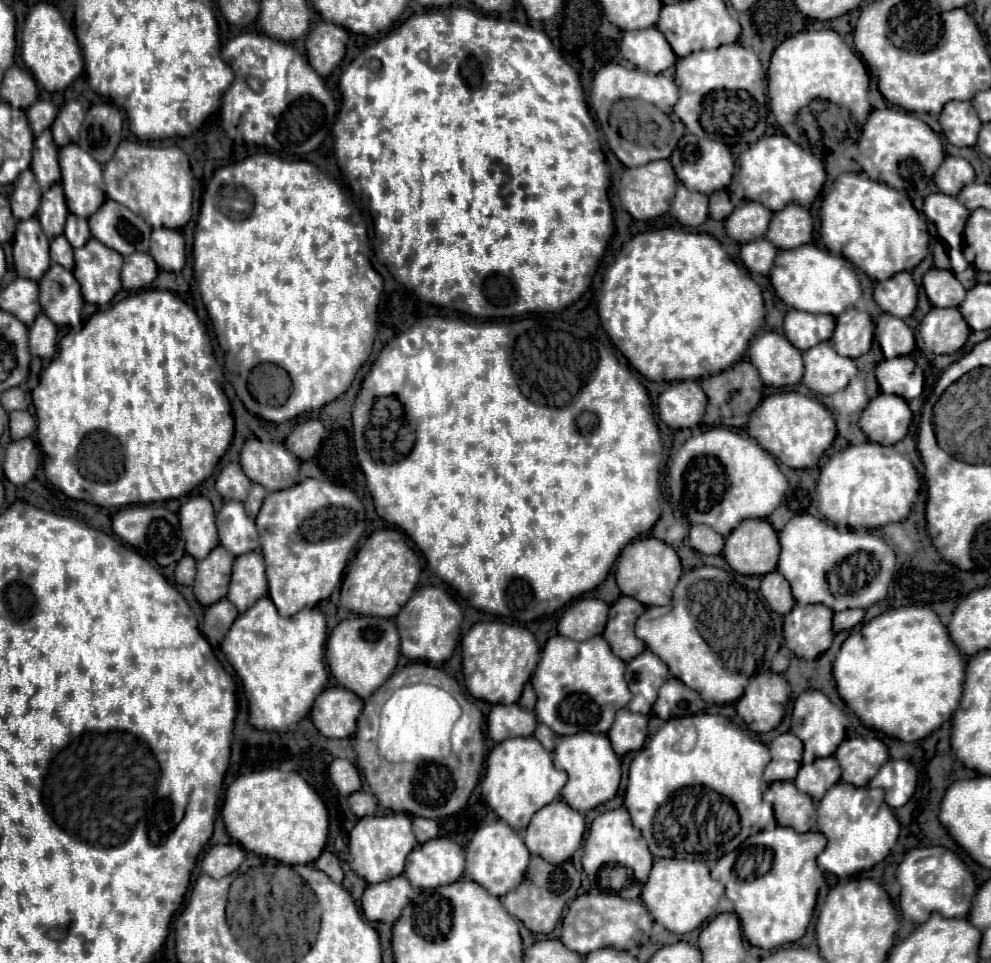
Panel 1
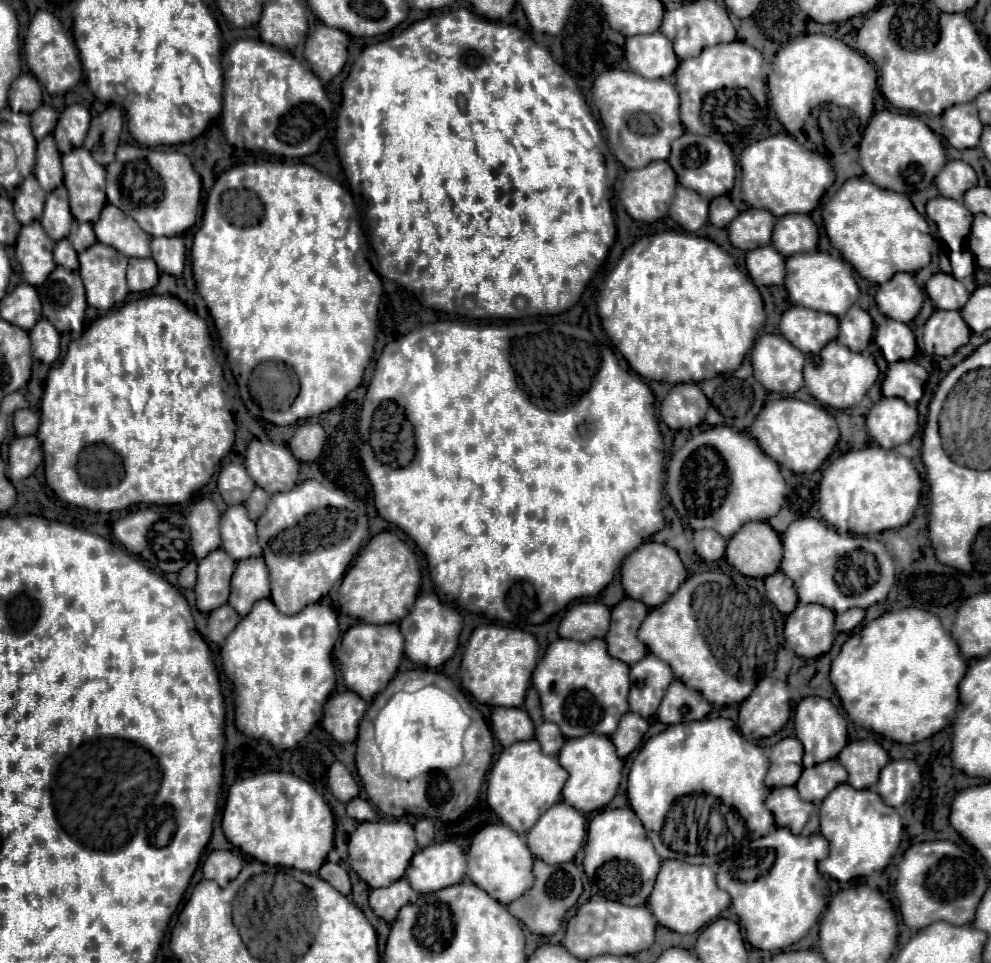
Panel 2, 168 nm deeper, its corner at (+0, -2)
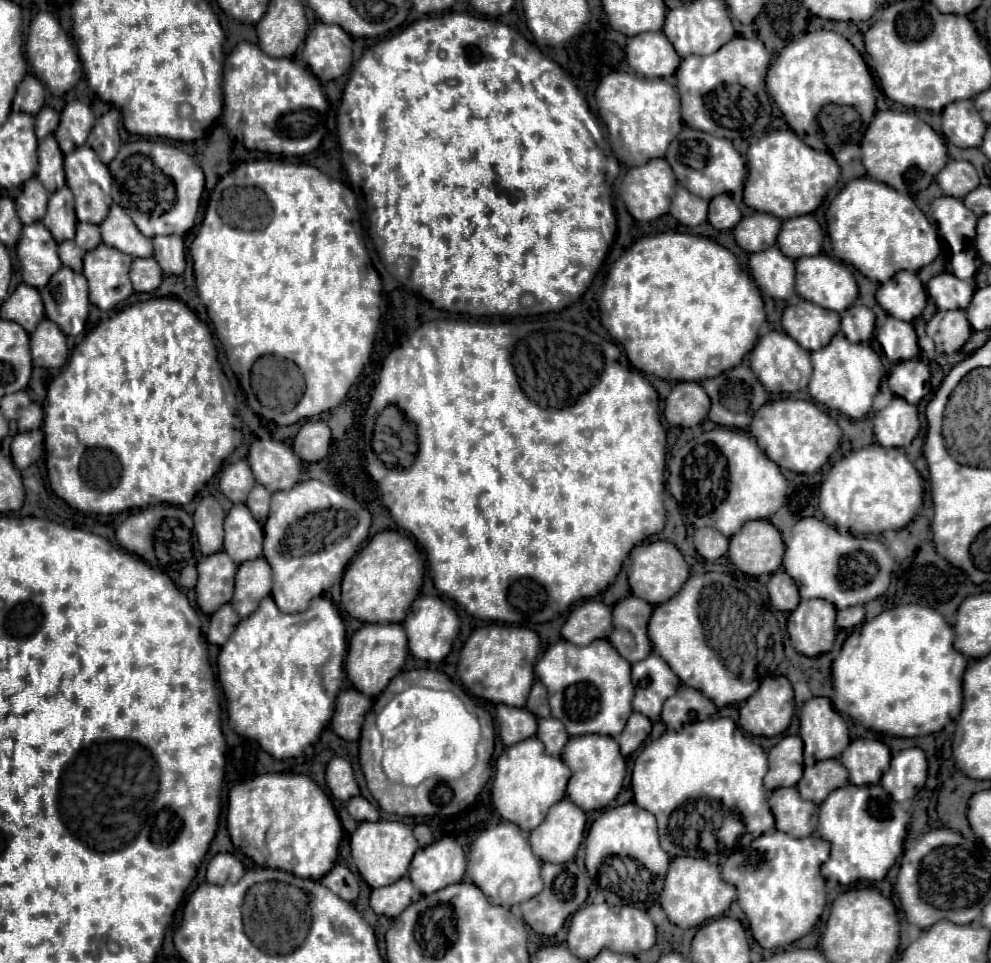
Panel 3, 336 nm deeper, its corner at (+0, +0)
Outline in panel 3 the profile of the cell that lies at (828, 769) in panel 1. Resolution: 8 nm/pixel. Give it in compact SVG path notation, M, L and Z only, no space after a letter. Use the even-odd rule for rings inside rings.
M825 760L805 768L803 778L797 784L797 790L805 800L821 804L831 790L845 784L847 784L845 766L841 766L841 762L837 760Z

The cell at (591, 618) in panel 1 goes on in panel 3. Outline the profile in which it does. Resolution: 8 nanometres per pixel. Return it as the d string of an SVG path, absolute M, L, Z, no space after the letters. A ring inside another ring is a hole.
M585 600L571 610L561 636L577 646L587 646L597 638L609 638L611 630L611 608L599 600Z

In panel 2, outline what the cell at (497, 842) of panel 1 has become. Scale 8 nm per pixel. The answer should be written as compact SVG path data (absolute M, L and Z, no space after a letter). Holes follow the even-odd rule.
M489 824L477 832L467 854L467 878L489 892L497 902L511 904L533 886L533 856L525 840L505 824Z

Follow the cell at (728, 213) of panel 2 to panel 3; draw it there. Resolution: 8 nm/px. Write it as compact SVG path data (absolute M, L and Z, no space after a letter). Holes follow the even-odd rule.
M729 194L715 196L709 202L709 224L717 230L731 230L741 220L741 210Z

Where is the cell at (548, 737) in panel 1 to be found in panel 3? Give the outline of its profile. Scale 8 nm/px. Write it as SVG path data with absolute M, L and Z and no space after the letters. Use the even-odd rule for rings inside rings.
M541 718L537 738L545 744L545 754L561 756L561 750L565 746L565 742L569 740L569 734L567 734L565 726L561 726L561 722L557 722L557 718Z

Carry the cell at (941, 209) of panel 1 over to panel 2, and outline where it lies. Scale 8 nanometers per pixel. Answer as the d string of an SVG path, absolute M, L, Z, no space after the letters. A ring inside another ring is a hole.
M937 196L927 202L927 216L937 224L939 238L949 246L951 252L959 246L967 246L973 214L961 204L961 200Z

